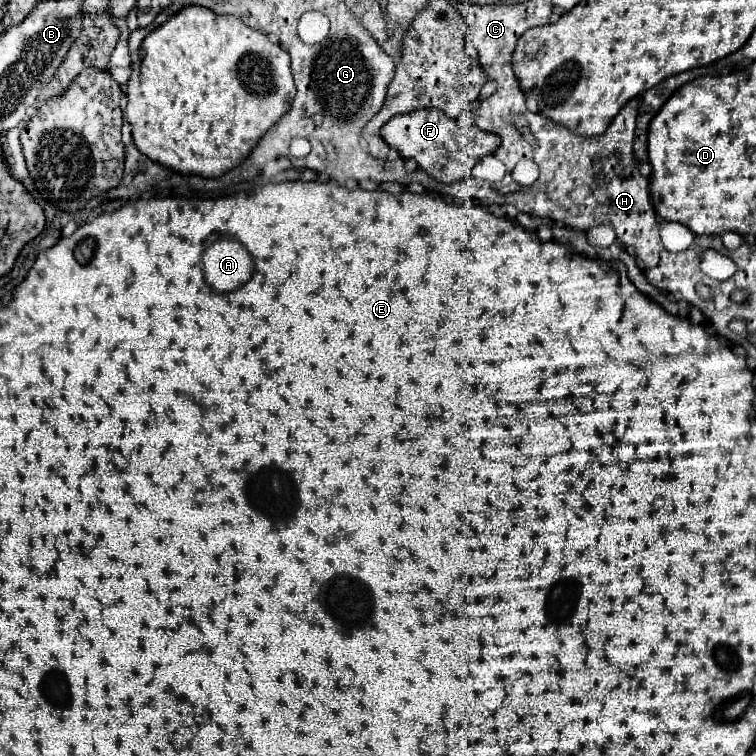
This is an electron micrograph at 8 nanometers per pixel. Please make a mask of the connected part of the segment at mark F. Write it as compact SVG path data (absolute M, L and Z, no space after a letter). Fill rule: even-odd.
M418 109L406 115L394 115L382 127L382 137L390 147L398 149L404 159L416 159L418 167L440 183L454 183L470 177L474 165L482 157L494 153L500 145L500 137L496 133L460 125L456 119L450 119L440 109Z

